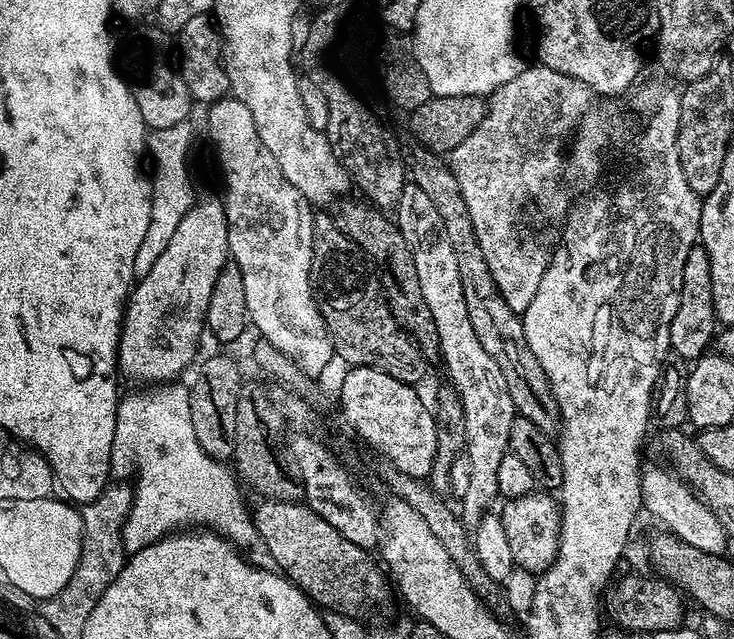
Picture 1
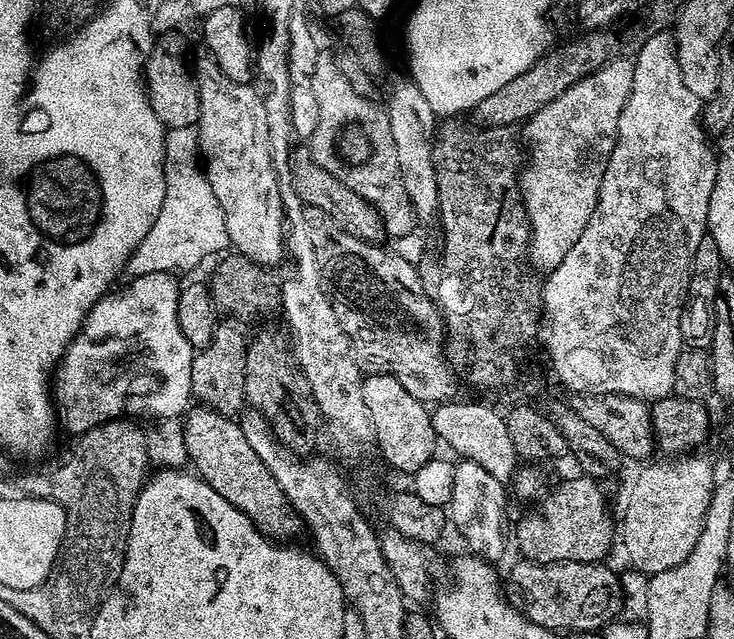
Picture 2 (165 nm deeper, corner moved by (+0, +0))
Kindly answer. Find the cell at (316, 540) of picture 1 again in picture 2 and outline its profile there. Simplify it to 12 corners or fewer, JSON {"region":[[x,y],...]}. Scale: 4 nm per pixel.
{"region":[[198,404],[183,425],[189,461],[260,531],[303,531],[235,419]]}

